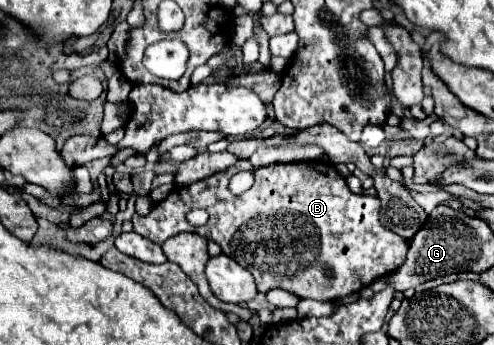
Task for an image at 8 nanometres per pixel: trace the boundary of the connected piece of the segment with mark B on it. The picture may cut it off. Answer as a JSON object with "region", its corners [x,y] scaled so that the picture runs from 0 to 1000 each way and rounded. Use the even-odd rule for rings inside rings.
{"region":[[[484,464],[455,499],[439,499],[387,539],[354,539],[334,580],[314,591],[306,620],[269,626],[265,643],[273,672],[314,707],[330,707],[338,690],[366,672],[395,672],[419,696],[439,701],[455,742],[472,748],[480,765],[504,783],[520,817],[524,846],[536,852],[540,841],[573,835],[605,864],[634,864],[654,875],[686,870],[715,846],[727,846],[755,812],[796,794],[820,759],[828,707],[812,684],[771,655],[763,568],[715,562],[698,516],[682,493],[674,493],[674,481],[654,470],[601,470],[601,475],[549,475],[516,487],[516,533],[484,568],[468,562],[464,551],[468,510],[508,487],[512,475],[504,464]],[[391,603],[415,603],[423,614],[423,643],[415,655],[395,661],[374,638],[379,614],[387,614]],[[654,771],[674,777],[670,806],[654,794]]]}

